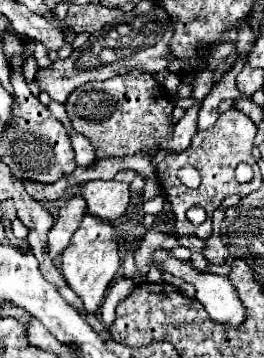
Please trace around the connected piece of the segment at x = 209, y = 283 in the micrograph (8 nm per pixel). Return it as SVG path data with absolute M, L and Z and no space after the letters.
M162 249L152 253L152 263L160 263L164 271L192 283L196 287L196 299L204 305L214 321L232 327L244 323L244 305L240 303L232 283L228 283L228 277L196 271L190 261L178 261L172 251Z

